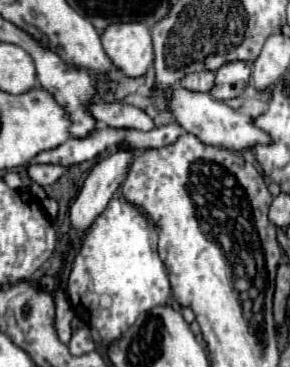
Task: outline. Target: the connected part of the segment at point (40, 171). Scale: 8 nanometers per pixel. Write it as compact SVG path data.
M35 164L35 166L29 166L31 180L35 180L41 186L53 184L63 174L67 174L67 168L65 166L59 166L59 164Z

